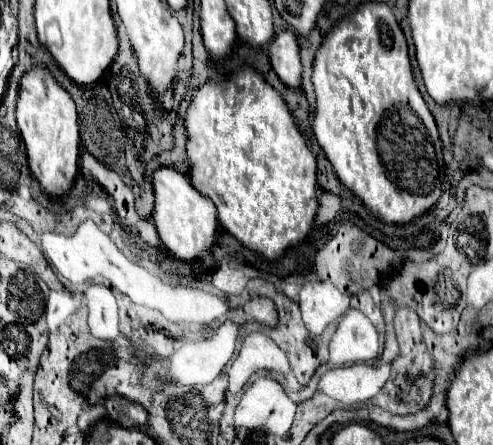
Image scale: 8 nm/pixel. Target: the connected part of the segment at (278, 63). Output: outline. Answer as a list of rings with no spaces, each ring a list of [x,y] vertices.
[[[281,30],[269,42],[269,60],[275,74],[289,88],[299,88],[301,84],[301,60],[297,36],[291,30]]]

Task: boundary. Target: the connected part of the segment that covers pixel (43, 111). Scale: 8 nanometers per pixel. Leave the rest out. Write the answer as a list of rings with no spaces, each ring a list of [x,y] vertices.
[[[37,64],[23,74],[17,100],[17,126],[27,146],[29,168],[43,190],[51,196],[67,194],[75,180],[81,144],[77,122],[77,108],[71,94],[63,90],[63,86],[45,66]]]

